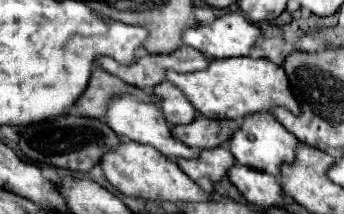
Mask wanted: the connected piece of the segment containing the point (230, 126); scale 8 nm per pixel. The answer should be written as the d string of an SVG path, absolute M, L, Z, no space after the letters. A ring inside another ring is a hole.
M198 116L188 126L172 126L172 134L190 148L208 150L224 146L238 128L240 128L238 120L210 120Z

